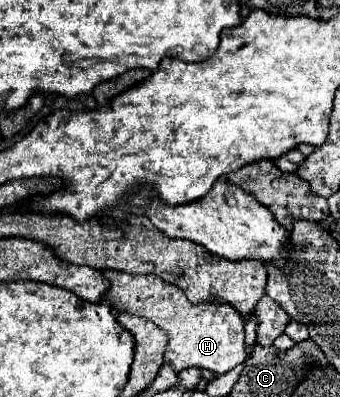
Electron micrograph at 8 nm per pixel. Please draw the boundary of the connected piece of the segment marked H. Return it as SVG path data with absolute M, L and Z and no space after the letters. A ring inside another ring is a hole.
M113 269L103 271L103 275L111 281L111 287L109 287L105 299L109 299L117 311L127 311L127 313L145 317L169 333L169 345L165 351L165 361L171 363L171 367L177 373L183 369L189 369L189 367L199 367L199 369L209 369L217 375L223 375L247 359L245 343L243 343L245 319L233 305L217 303L217 301L193 305L179 287L175 287L173 283L163 283L163 279L159 279L155 275L129 275L123 271L113 271Z

